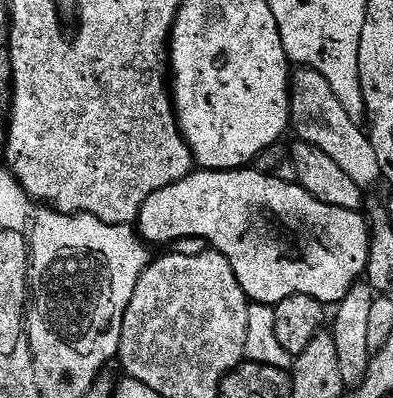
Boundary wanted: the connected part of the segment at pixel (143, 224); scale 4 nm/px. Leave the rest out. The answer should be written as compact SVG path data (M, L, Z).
M238 169L236 171L194 170L192 175L183 177L183 181L175 181L171 185L167 185L167 189L159 189L159 193L151 193L151 197L147 197L147 201L143 201L143 209L137 214L135 227L140 238L149 245L154 245L153 243L173 245L179 239L204 239L212 250L218 251L223 257L227 257L227 261L231 261L231 269L235 269L235 277L239 277L239 285L243 285L243 293L253 303L275 305L292 295L306 295L307 297L315 297L320 303L326 305L338 305L364 276L369 256L369 223L361 211L339 209L335 205L327 205L323 201L311 197L311 193L307 193L307 189L303 189L300 183L288 184L277 179L274 174L264 175L263 172L252 169Z

